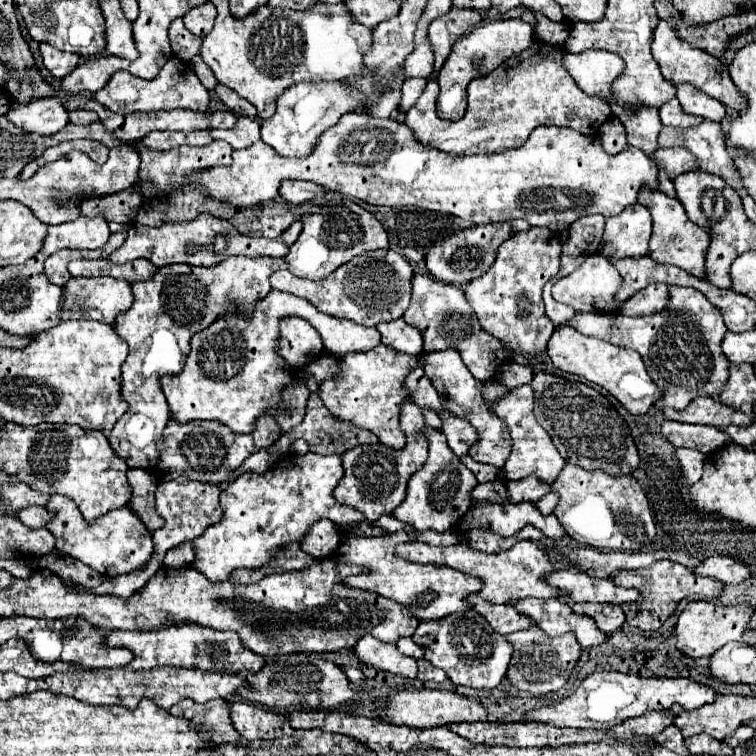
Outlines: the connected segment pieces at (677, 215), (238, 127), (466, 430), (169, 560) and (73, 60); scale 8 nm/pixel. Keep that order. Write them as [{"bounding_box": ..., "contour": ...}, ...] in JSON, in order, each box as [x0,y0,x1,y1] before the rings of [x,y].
[{"bounding_box":[639,187,711,279],"contour":[[[641,187],[639,191],[639,203],[649,209],[653,217],[653,233],[649,241],[649,257],[657,263],[671,263],[677,265],[691,275],[705,279],[705,253],[711,241],[711,235],[707,229],[701,229],[699,225],[691,223],[685,215],[683,205],[677,199],[671,199],[663,195],[661,191],[651,191],[651,187]]]},{"bounding_box":[211,117,259,149],"contour":[[[237,117],[235,127],[231,129],[211,129],[213,139],[225,139],[233,149],[249,147],[251,143],[259,141],[259,123],[249,117]]]},{"bounding_box":[443,411,477,457],"contour":[[[443,411],[443,435],[447,437],[447,443],[457,457],[467,455],[469,447],[477,441],[477,431],[471,429],[467,421],[455,417],[449,411]]]},{"bounding_box":[163,541,195,569],"contour":[[[192,541],[177,546],[177,553],[175,549],[176,547],[173,547],[165,554],[163,563],[166,567],[179,569],[179,567],[185,567],[193,562],[195,558],[195,548]]]},{"bounding_box":[41,43,79,79],"contour":[[[47,43],[41,45],[41,55],[43,55],[43,63],[45,63],[47,71],[57,79],[69,75],[79,65],[77,53],[63,53],[63,51],[47,45]]]}]

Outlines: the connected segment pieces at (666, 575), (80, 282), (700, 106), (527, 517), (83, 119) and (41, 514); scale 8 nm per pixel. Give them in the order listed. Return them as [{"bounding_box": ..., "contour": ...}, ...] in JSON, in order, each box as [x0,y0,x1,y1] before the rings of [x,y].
[{"bounding_box":[613,561,723,631],"contour":[[[655,561],[647,569],[633,569],[633,571],[619,571],[619,575],[613,577],[617,585],[635,587],[645,597],[641,603],[629,603],[623,605],[623,611],[627,615],[627,623],[641,629],[641,631],[657,631],[677,609],[677,603],[683,601],[689,595],[701,595],[707,599],[717,599],[723,593],[723,583],[711,577],[701,577],[687,569],[685,565],[673,563],[673,561]]]},{"bounding_box":[61,277,133,325],"contour":[[[71,277],[67,285],[63,285],[63,307],[61,307],[61,321],[67,319],[95,319],[107,325],[115,325],[119,313],[129,311],[133,303],[131,283],[123,279],[111,277]]]},{"bounding_box":[677,83,727,121],"contour":[[[681,83],[677,85],[677,99],[683,107],[685,113],[691,115],[701,115],[703,119],[711,119],[711,121],[723,121],[727,111],[725,105],[713,97],[709,97],[707,93],[699,91],[697,87],[689,85],[689,83]]]},{"bounding_box":[459,502,565,539],"contour":[[[532,502],[473,503],[459,527],[491,527],[497,535],[512,536],[527,525],[537,527],[549,539],[563,539],[565,531],[555,515],[541,515]]]},{"bounding_box":[69,109,99,123],"contour":[[[83,109],[69,111],[69,119],[71,123],[97,123],[99,121],[99,117],[93,111],[83,111]]]},{"bounding_box":[19,507,51,527],"contour":[[[27,507],[23,511],[19,511],[19,519],[27,525],[27,527],[45,527],[47,521],[51,519],[51,515],[43,509],[43,507]]]}]

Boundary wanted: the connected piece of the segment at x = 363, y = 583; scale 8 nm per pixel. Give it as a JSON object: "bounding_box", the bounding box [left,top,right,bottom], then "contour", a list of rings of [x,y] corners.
{"bounding_box":[345,529,483,621],"contour":[[[403,529],[403,531],[395,531],[395,535],[391,533],[391,535],[383,535],[383,537],[375,537],[375,539],[361,539],[361,537],[349,539],[347,549],[351,549],[351,557],[347,553],[345,559],[367,567],[369,573],[349,577],[347,585],[365,589],[365,591],[373,591],[373,593],[393,599],[401,605],[407,605],[419,621],[435,621],[435,619],[441,619],[443,615],[471,609],[471,603],[467,603],[465,597],[481,591],[481,587],[483,587],[481,579],[459,573],[445,565],[417,565],[417,563],[399,559],[393,551],[395,551],[395,545],[407,541],[405,533],[407,531]]]}

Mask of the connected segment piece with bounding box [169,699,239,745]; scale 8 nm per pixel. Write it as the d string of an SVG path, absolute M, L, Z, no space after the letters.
M183 699L177 705L169 709L171 715L183 717L191 721L195 731L205 731L211 735L211 741L217 743L233 743L239 739L239 733L235 731L231 723L231 711L229 701L225 699L211 699L207 703L195 703L191 699Z

